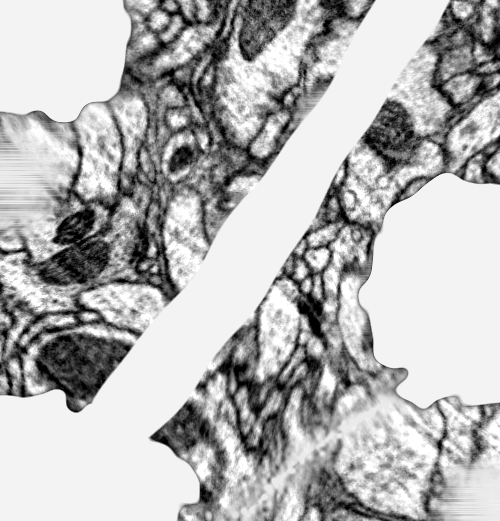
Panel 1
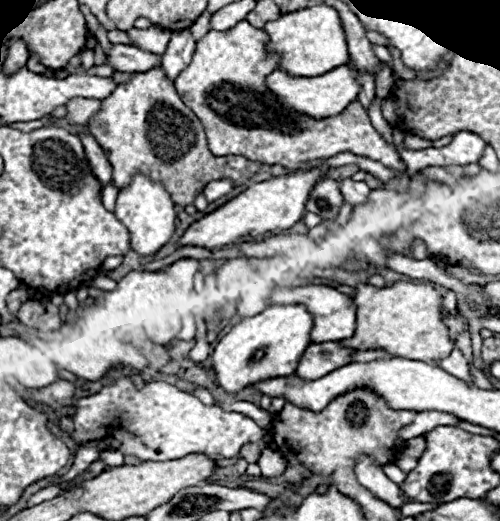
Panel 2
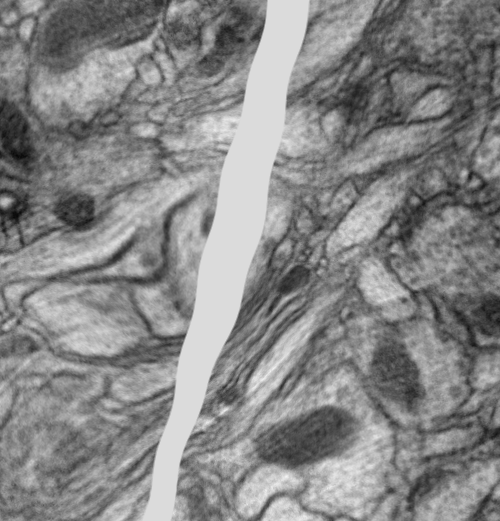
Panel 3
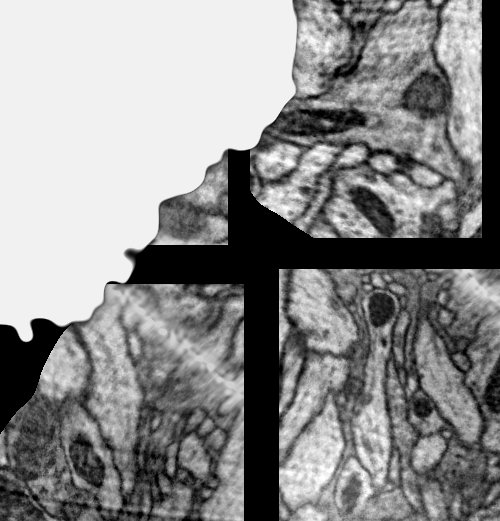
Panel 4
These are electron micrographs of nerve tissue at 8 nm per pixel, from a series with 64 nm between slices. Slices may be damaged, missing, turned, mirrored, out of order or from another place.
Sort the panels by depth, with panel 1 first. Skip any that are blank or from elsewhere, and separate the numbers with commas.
1, 2, 3, 4

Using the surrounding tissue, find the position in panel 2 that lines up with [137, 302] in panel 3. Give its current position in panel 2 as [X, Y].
[353, 329]

